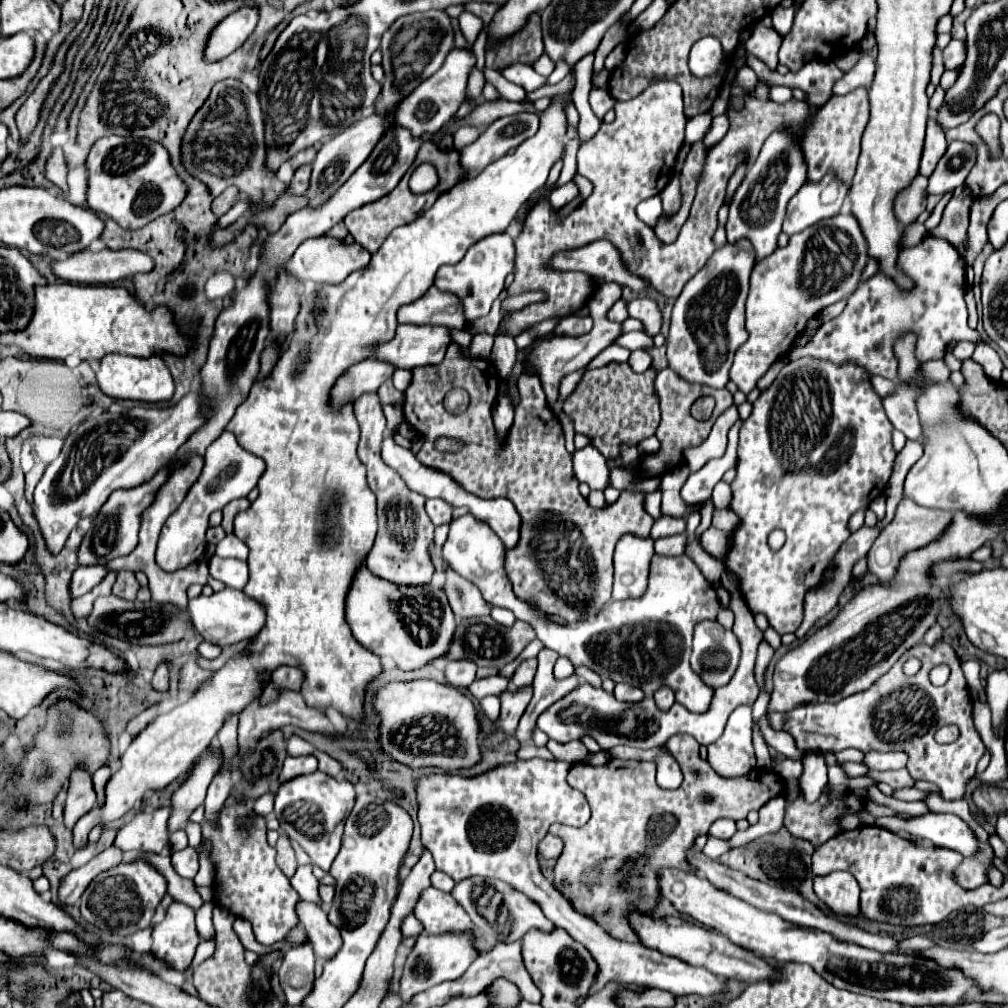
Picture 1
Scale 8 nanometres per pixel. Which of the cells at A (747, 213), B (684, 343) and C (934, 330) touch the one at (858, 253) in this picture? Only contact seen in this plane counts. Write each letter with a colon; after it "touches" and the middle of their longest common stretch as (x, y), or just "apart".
A: touches (767, 256)
B: touches (744, 321)
C: touches (854, 291)

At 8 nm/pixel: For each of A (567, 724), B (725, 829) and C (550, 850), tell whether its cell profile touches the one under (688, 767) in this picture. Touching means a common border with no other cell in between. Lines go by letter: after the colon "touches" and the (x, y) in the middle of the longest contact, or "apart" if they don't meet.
A: touches (686, 734)
B: touches (718, 819)
C: touches (562, 842)

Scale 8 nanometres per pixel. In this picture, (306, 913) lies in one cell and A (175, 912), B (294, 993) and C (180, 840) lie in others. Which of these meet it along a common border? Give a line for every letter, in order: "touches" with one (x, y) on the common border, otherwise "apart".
A: apart
B: touches (313, 950)
C: apart

